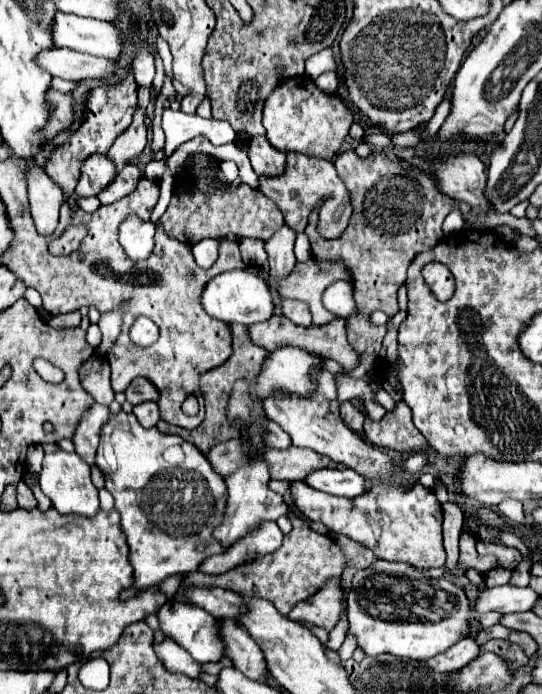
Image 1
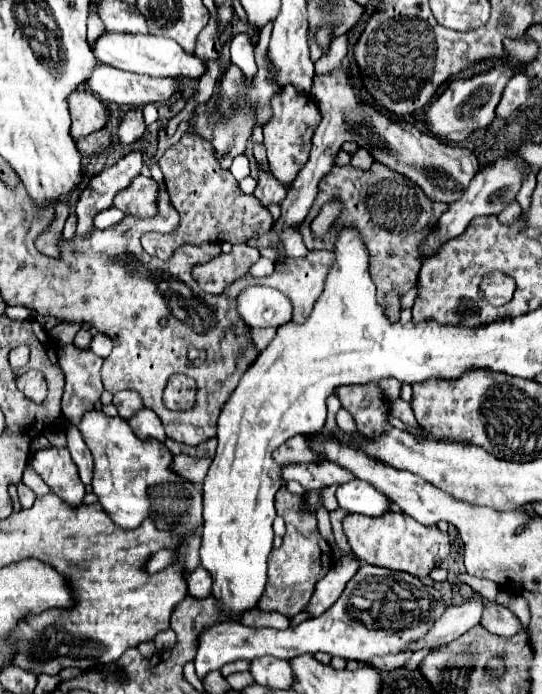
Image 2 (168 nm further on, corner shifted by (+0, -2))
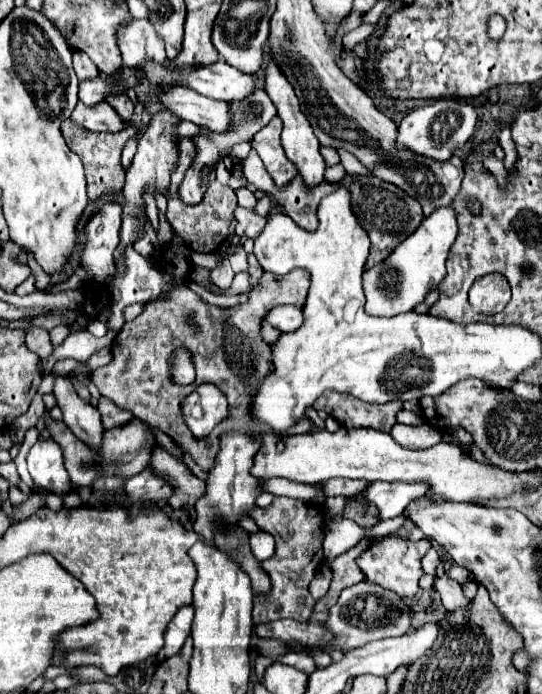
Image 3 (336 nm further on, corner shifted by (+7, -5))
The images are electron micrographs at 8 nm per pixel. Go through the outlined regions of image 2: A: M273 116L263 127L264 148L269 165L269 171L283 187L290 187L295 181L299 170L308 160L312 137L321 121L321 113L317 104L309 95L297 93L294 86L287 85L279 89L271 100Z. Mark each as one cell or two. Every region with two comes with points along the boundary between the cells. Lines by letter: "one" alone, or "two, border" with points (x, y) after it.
A: one

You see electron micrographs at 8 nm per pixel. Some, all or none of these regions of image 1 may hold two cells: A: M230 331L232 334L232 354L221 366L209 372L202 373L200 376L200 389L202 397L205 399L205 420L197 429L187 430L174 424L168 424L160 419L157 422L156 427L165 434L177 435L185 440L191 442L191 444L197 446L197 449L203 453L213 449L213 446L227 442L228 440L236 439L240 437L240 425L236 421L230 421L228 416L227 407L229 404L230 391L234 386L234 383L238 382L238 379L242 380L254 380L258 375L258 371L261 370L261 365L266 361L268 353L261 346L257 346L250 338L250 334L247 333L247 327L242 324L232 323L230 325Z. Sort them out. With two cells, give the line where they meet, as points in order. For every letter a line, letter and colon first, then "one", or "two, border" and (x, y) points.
A: one

